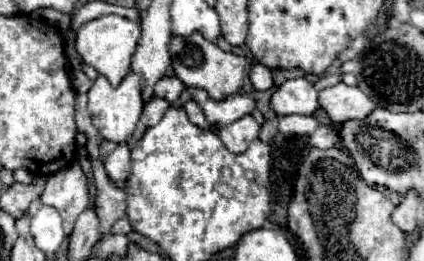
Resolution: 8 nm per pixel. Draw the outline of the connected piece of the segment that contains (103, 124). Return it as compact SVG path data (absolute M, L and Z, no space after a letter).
M130 72L120 86L110 86L110 82L104 78L104 76L98 76L98 80L92 84L90 92L88 92L88 110L90 114L94 116L92 124L96 126L96 130L100 132L102 138L110 140L110 142L118 142L118 144L124 144L134 128L136 128L136 122L142 114L142 96L140 96L140 78Z

